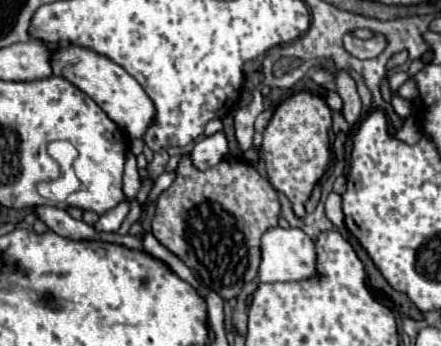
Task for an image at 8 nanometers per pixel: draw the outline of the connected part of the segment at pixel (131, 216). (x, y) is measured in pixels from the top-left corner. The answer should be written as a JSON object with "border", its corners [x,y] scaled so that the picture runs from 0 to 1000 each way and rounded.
{"border":[[[304,575],[297,584],[295,613],[290,616],[290,624],[286,624],[281,642],[277,645],[272,662],[268,665],[268,673],[272,679],[290,676],[297,650],[317,627],[317,616],[320,592],[313,587],[311,575]]]}

